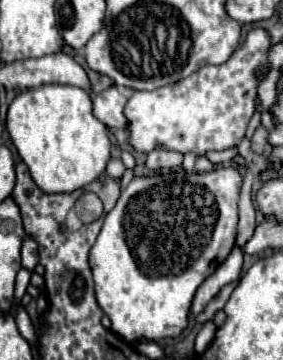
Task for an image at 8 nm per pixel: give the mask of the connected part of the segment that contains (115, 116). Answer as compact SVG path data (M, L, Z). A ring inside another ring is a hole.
M113 86L109 90L99 92L93 98L93 114L95 114L95 118L99 118L109 128L127 130L129 122L127 122L127 118L123 114L125 104L127 104L127 98L121 96L121 92Z

